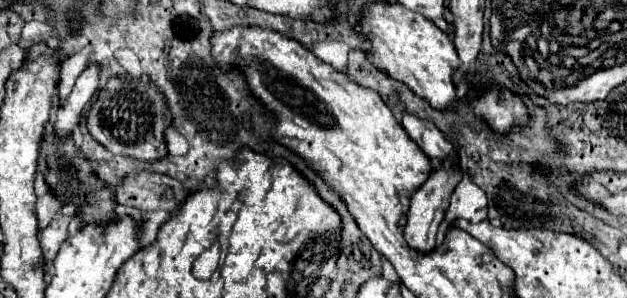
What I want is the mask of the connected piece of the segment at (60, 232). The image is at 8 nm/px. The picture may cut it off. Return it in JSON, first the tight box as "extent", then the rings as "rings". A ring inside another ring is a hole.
{"extent":[40,214,70,266],"rings":[[[58,214],[52,224],[40,232],[40,246],[42,246],[42,256],[44,256],[44,266],[48,262],[52,262],[60,250],[60,244],[66,240],[66,232],[68,232],[68,222],[70,216],[66,214]]]}

